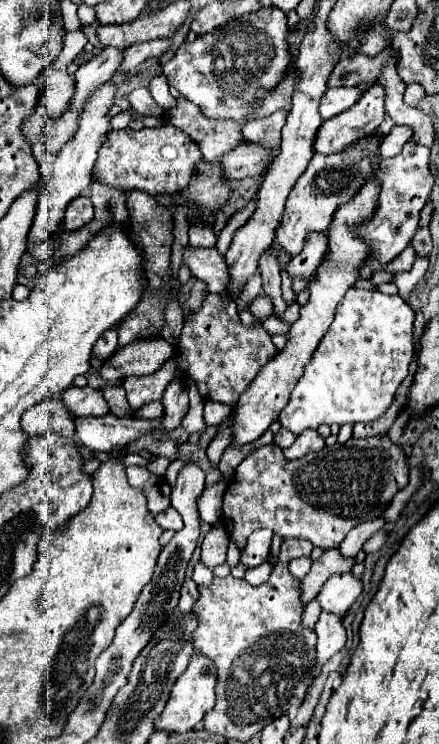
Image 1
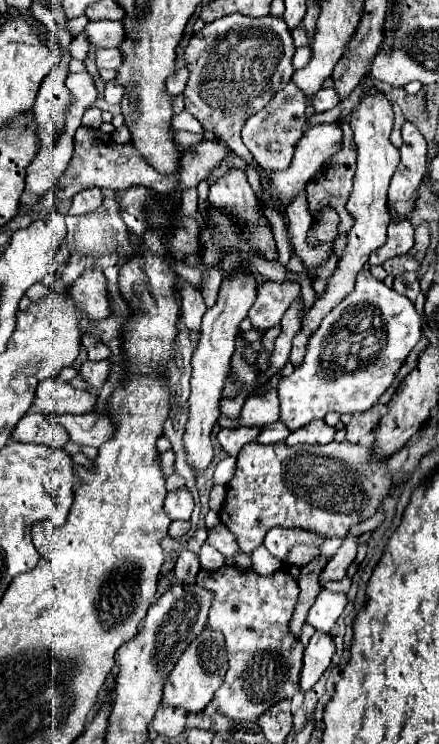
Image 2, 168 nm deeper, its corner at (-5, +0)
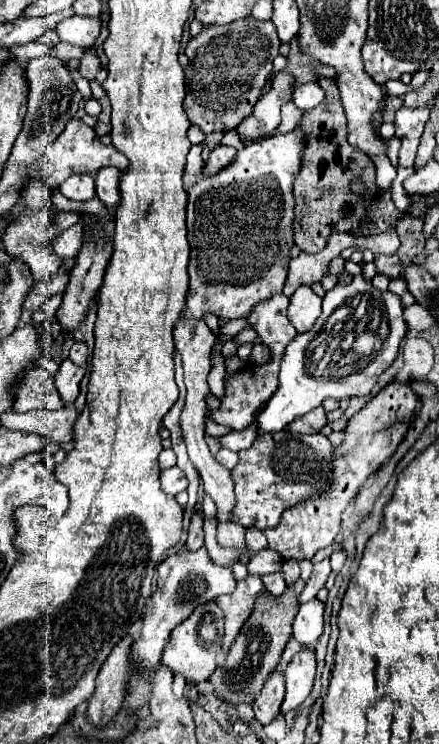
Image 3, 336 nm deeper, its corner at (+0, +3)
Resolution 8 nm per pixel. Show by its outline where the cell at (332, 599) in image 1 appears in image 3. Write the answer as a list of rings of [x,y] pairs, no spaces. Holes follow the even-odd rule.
[[[318,599],[302,603],[294,619],[294,639],[298,639],[306,647],[312,647],[316,639],[322,635],[322,627],[324,627],[324,603]]]

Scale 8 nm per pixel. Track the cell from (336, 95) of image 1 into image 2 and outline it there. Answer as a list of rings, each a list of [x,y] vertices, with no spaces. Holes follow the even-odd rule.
[[[323,88],[315,92],[315,98],[311,98],[311,108],[315,112],[327,112],[339,104],[339,96],[333,88]]]

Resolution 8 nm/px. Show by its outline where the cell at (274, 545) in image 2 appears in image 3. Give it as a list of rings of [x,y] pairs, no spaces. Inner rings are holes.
[[[392,381],[386,385],[364,409],[360,409],[346,427],[346,437],[342,445],[336,447],[336,455],[332,459],[334,473],[328,483],[328,491],[306,501],[298,507],[288,509],[282,515],[282,521],[274,529],[266,529],[264,535],[268,539],[268,547],[278,551],[284,559],[312,559],[318,549],[324,549],[334,543],[340,529],[340,515],[350,503],[350,499],[358,493],[362,483],[370,473],[380,469],[396,451],[400,441],[404,439],[412,417],[416,413],[418,395],[412,389],[410,381]]]

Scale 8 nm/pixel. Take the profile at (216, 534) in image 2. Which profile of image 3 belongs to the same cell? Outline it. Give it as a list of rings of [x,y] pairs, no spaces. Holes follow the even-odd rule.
[[[218,523],[218,543],[222,547],[244,547],[246,529],[236,523]]]

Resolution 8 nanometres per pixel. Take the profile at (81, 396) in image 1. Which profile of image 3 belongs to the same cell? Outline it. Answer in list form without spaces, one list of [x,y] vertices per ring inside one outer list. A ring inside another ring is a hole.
[[[34,367],[20,379],[16,389],[16,413],[26,413],[32,409],[60,409],[62,397],[54,385],[54,377],[50,377],[42,367]]]

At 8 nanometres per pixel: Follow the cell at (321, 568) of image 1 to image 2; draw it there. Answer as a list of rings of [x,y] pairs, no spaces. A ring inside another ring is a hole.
[[[319,558],[319,560],[313,560],[309,562],[307,566],[301,568],[301,576],[299,576],[299,588],[301,588],[301,594],[299,594],[299,600],[295,604],[295,612],[293,612],[293,618],[291,618],[291,634],[295,638],[299,638],[301,634],[301,628],[305,624],[305,618],[307,618],[307,612],[309,608],[313,606],[317,594],[321,592],[321,586],[319,586],[319,574],[323,570],[323,566],[327,564],[329,558]]]

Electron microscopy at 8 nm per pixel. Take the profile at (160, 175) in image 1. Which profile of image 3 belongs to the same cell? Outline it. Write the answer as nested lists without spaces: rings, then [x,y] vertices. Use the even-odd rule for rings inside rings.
[[[70,119],[70,123],[66,123],[66,129],[58,135],[58,139],[54,139],[54,143],[50,143],[46,147],[38,165],[42,169],[44,183],[48,185],[50,191],[54,191],[68,177],[72,177],[76,173],[96,175],[102,167],[116,167],[120,171],[126,171],[126,167],[130,167],[130,161],[126,159],[126,155],[116,151],[112,145],[104,145],[92,127],[84,125],[80,119]]]

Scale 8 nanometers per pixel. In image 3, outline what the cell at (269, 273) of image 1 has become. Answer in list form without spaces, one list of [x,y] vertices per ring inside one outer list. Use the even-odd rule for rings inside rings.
[[[226,145],[216,147],[216,149],[210,153],[210,159],[206,161],[204,175],[206,175],[206,177],[212,177],[212,175],[220,173],[220,171],[226,169],[230,163],[234,163],[234,159],[236,159],[236,149],[234,149],[234,147],[226,147]]]

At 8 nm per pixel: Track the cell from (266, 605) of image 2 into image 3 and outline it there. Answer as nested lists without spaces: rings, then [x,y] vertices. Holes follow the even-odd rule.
[[[248,575],[244,581],[236,581],[236,589],[232,593],[220,595],[216,599],[218,607],[224,611],[224,621],[226,621],[224,643],[222,643],[224,653],[230,651],[230,647],[234,645],[236,637],[240,635],[244,623],[252,615],[256,599],[264,593],[268,593],[268,591],[266,591],[262,579]]]

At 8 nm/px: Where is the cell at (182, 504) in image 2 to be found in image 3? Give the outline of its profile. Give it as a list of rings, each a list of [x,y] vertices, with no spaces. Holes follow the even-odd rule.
[[[172,467],[160,473],[160,485],[162,485],[162,491],[176,497],[178,493],[188,489],[188,479],[182,471],[178,471],[178,467]]]

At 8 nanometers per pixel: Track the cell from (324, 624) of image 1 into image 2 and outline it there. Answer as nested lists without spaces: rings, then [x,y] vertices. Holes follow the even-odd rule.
[[[315,632],[311,636],[311,640],[305,648],[305,654],[303,654],[303,670],[301,670],[301,678],[299,678],[301,692],[307,692],[317,684],[317,680],[323,676],[323,672],[331,664],[333,652],[335,652],[335,644],[329,634]]]

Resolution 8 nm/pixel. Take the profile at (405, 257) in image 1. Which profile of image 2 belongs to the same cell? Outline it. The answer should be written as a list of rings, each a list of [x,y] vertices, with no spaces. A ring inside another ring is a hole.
[[[409,218],[405,220],[391,220],[391,226],[389,226],[389,234],[387,234],[387,242],[383,248],[379,248],[377,252],[371,254],[369,258],[369,264],[371,266],[377,266],[377,264],[383,264],[385,260],[393,258],[393,256],[401,256],[401,254],[407,254],[409,248],[413,248],[415,240],[415,230],[409,222]]]

